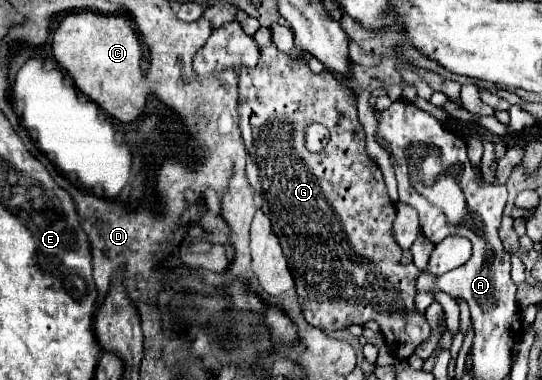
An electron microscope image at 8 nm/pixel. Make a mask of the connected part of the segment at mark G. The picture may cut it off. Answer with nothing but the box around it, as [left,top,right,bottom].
[238,45,430,361]

